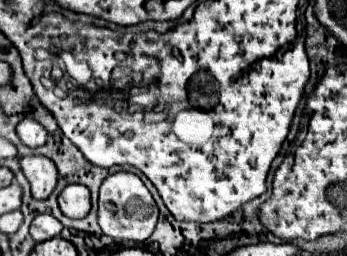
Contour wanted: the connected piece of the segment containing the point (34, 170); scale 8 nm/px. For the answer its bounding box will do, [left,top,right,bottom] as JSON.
[20,155,58,199]

